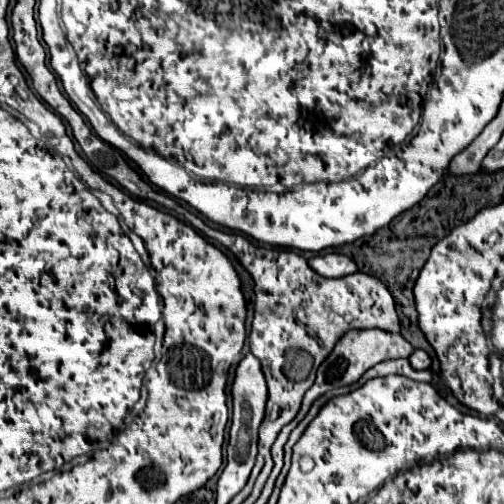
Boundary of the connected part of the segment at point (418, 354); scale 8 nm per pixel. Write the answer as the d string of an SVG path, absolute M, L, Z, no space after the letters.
M417 349L417 351L409 357L409 363L411 363L413 369L429 369L429 365L431 365L431 357L429 357L425 351Z

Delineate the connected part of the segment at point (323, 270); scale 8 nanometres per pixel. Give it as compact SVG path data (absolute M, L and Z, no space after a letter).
M327 253L327 255L315 255L309 259L309 267L319 273L321 277L345 277L357 271L357 265L345 257L345 255L337 255L337 253Z

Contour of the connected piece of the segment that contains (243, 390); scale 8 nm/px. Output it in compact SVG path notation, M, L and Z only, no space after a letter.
M247 353L237 369L235 369L235 379L231 385L231 395L233 395L233 417L231 417L231 429L229 429L229 447L227 447L227 465L217 481L217 485L229 485L231 481L239 483L239 477L223 477L223 475L241 475L243 481L247 483L249 473L255 465L257 457L257 429L261 425L261 417L265 413L265 401L267 401L267 383L259 365L259 359Z

